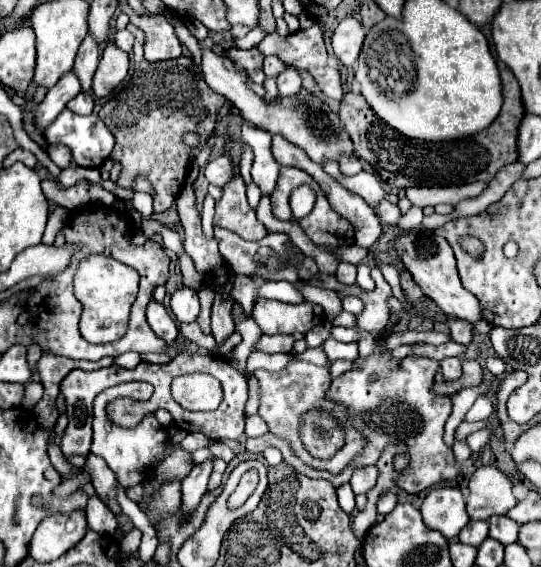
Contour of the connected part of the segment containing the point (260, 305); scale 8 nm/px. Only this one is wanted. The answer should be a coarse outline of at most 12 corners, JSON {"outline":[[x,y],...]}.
{"outline":[[258,300],[262,334],[306,334],[324,320],[310,302]]}

